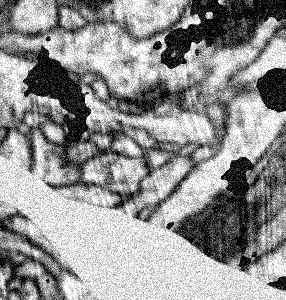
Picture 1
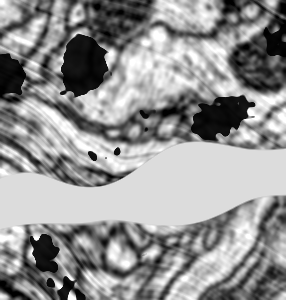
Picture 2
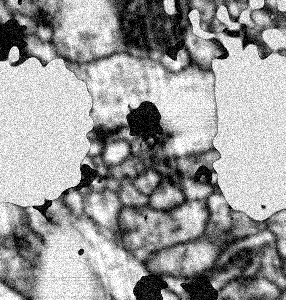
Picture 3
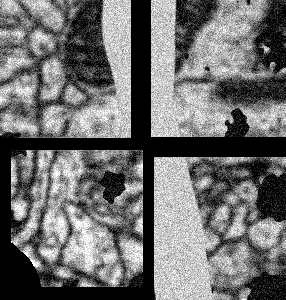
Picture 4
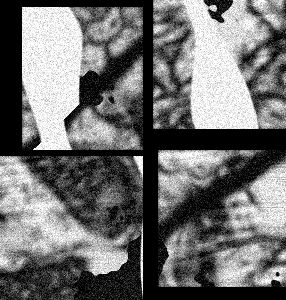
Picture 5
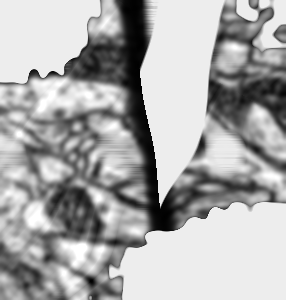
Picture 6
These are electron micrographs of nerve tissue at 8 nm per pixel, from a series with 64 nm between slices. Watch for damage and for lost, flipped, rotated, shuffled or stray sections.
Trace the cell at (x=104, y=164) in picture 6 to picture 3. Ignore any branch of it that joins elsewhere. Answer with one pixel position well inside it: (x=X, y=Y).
(x=147, y=182)

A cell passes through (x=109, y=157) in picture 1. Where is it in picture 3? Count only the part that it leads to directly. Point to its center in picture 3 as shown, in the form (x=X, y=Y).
(x=148, y=229)

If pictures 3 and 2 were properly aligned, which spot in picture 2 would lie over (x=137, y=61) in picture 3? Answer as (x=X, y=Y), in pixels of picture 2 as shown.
(x=141, y=39)

